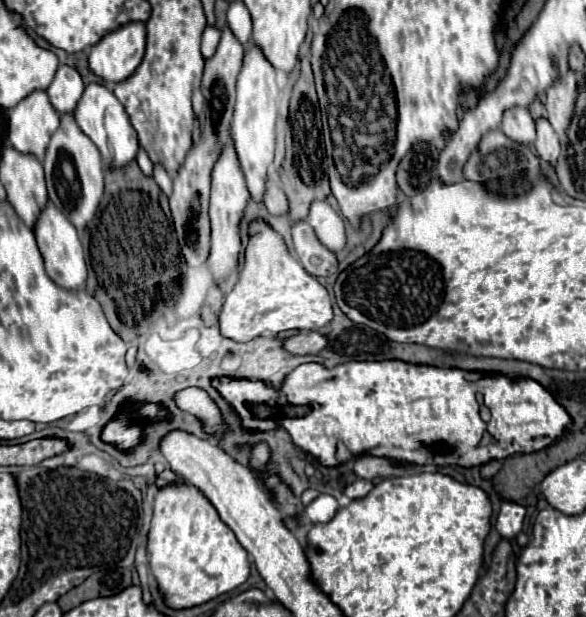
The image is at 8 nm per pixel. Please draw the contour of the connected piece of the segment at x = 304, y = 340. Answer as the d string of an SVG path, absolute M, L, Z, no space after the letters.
M297 332L283 340L283 348L291 354L315 354L327 346L327 340L323 334L317 332Z

